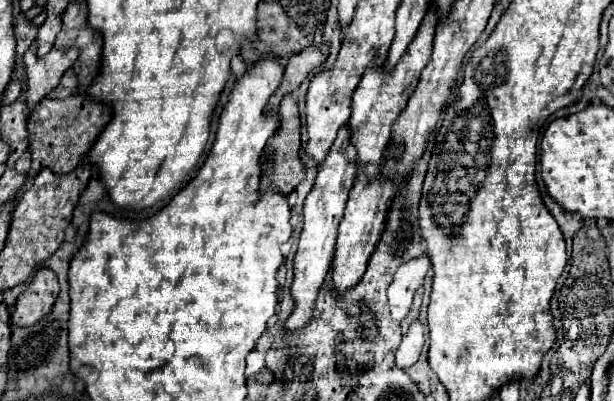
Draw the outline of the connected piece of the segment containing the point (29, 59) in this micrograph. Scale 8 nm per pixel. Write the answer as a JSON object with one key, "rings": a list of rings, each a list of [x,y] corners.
{"rings":[[[32,44],[28,48],[28,52],[24,54],[24,64],[26,64],[26,74],[28,74],[28,108],[34,108],[36,102],[40,102],[50,90],[54,90],[60,84],[62,74],[76,62],[76,48],[68,48],[68,52],[64,52],[62,48],[52,48],[46,56],[38,58],[36,56],[36,44]]]}

